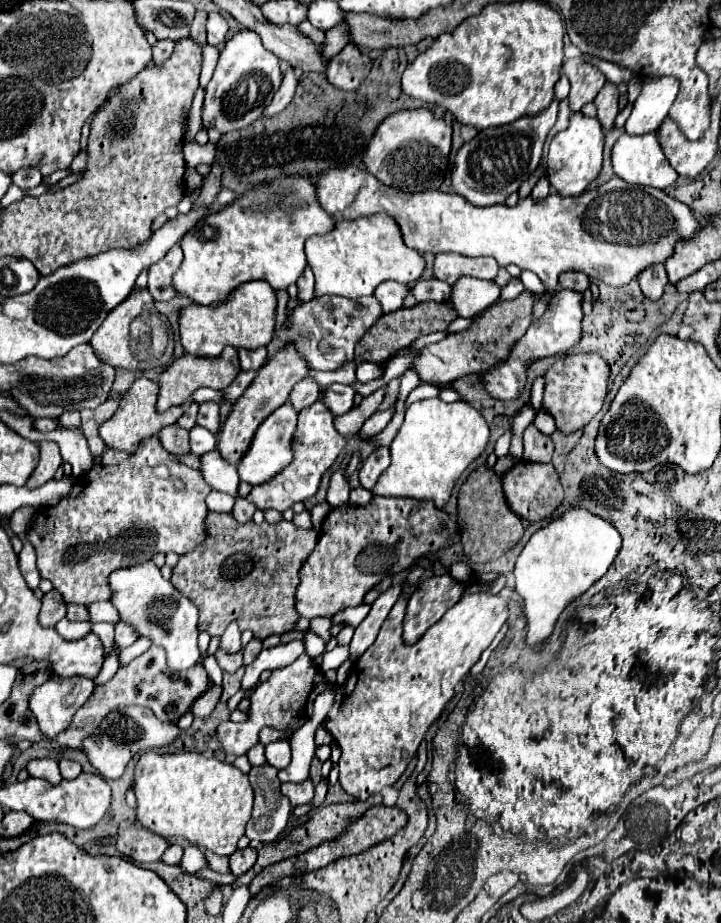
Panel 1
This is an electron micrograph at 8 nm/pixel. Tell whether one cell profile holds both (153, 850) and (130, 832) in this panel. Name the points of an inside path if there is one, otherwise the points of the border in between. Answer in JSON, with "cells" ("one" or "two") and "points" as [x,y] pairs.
{"cells":"one","points":[[139,843]]}

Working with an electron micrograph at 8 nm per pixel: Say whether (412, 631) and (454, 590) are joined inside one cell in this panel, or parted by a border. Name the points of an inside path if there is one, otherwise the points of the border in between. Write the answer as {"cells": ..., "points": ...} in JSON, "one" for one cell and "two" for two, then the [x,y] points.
{"cells":"one","points":[[414,632]]}

